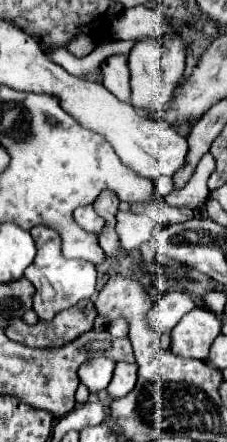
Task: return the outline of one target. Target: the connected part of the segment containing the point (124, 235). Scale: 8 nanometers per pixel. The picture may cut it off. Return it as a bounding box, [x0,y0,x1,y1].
[117,211,157,251]

